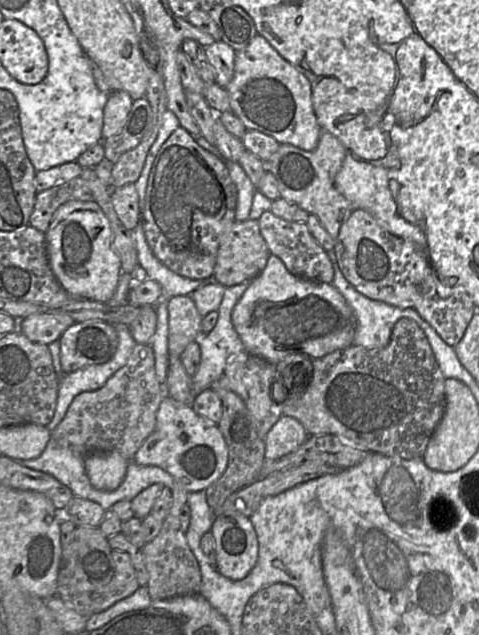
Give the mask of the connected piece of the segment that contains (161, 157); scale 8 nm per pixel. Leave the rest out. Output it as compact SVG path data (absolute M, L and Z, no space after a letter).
M177 128L161 146L148 179L142 224L150 249L180 276L193 280L212 277L221 238L236 221L237 196L223 159L202 148L184 128Z

